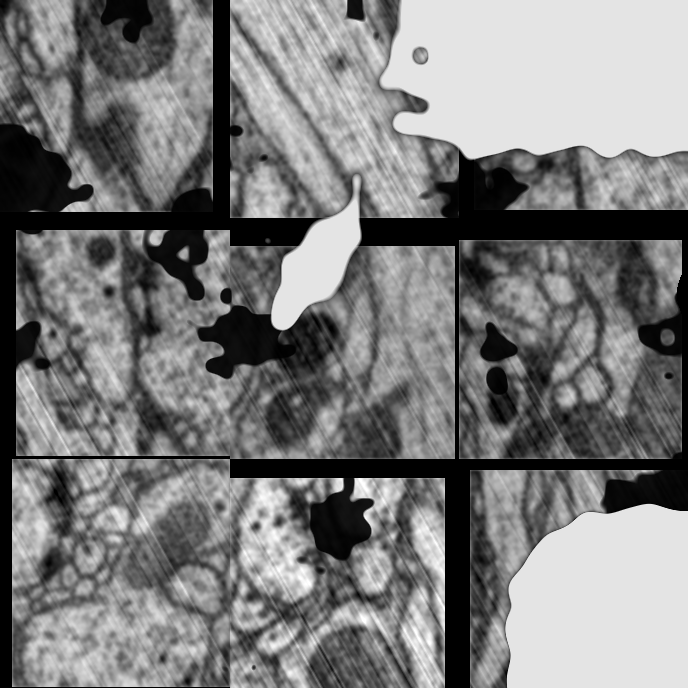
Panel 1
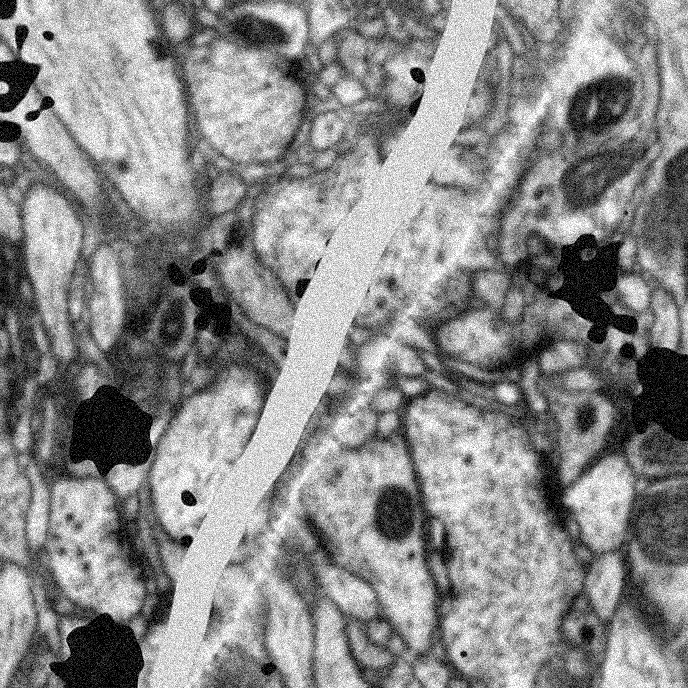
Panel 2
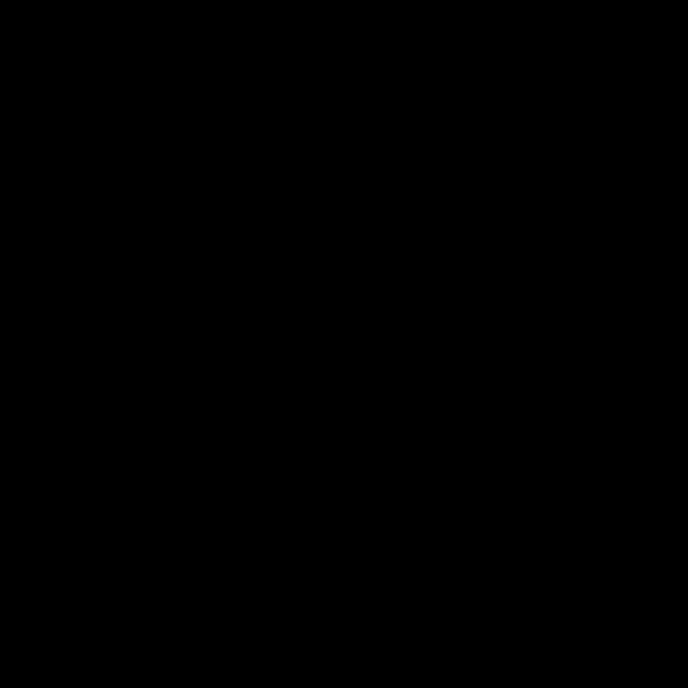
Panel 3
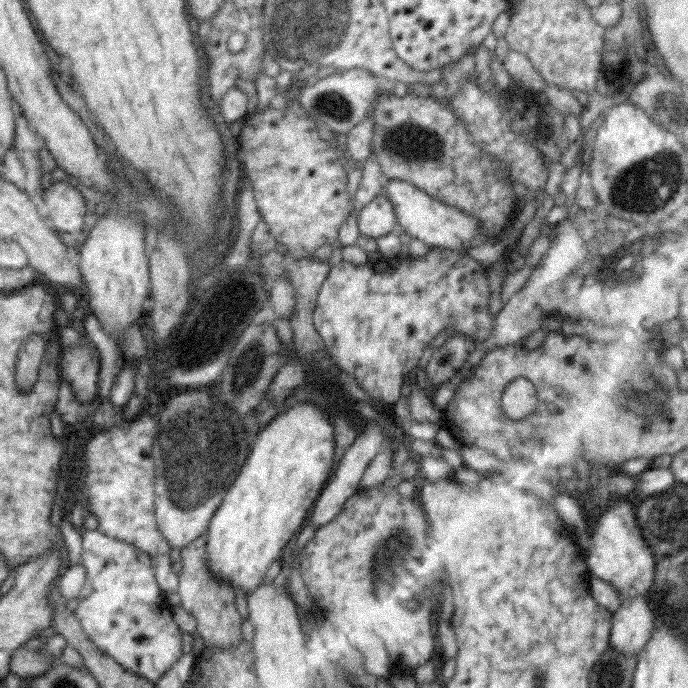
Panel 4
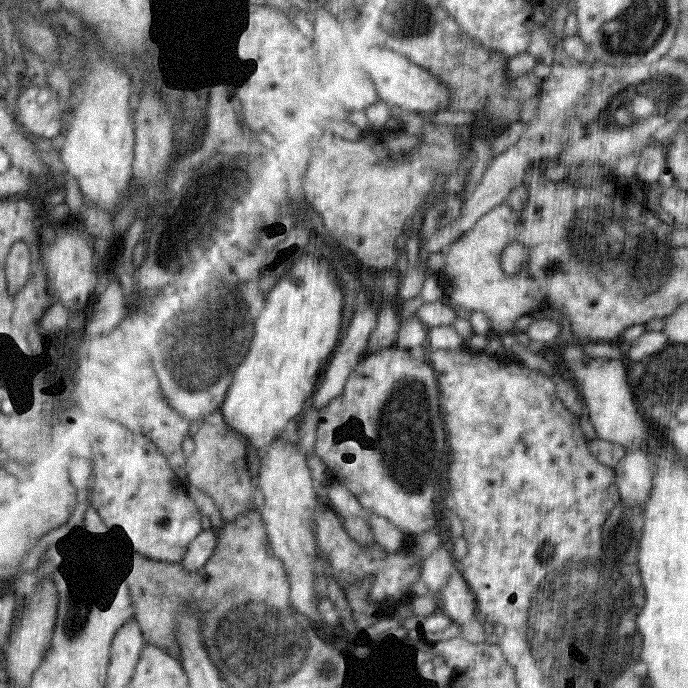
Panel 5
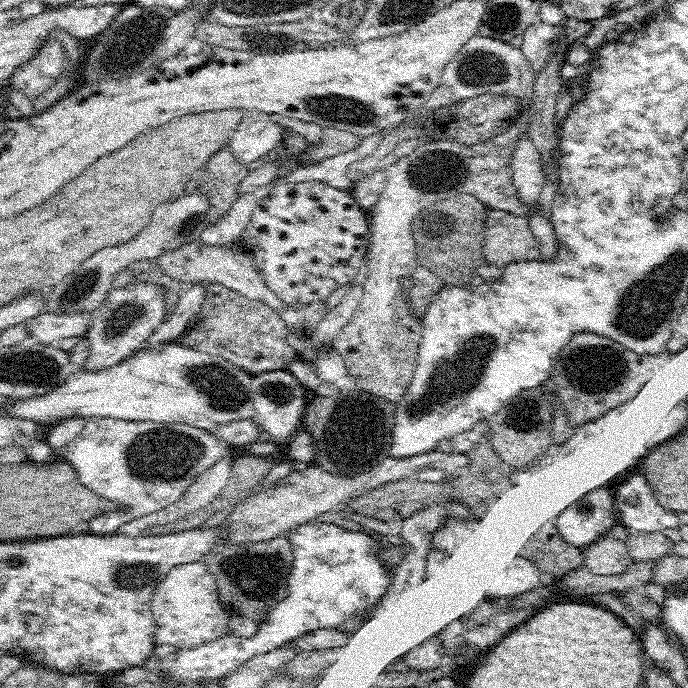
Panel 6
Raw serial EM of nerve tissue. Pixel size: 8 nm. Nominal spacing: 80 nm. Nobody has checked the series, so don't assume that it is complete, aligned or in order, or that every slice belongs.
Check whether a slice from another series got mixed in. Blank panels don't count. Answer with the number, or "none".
6

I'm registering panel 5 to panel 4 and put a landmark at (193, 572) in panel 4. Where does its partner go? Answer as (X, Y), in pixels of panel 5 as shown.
(206, 453)

